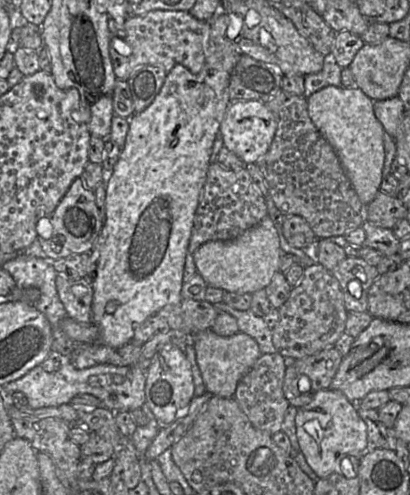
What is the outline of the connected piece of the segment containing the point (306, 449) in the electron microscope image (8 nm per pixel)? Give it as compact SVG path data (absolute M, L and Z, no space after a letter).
M339 390L313 392L312 400L298 409L296 433L300 451L317 477L328 477L341 471L341 460L347 456L361 457L370 450L367 425L358 414L358 405L347 399Z

